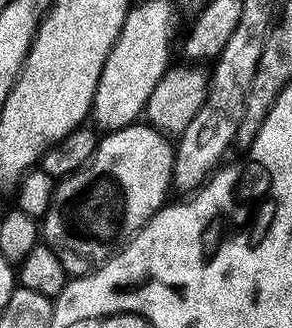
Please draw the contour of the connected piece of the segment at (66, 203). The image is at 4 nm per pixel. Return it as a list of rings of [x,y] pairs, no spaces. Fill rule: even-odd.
[[[136,122],[116,132],[106,133],[87,165],[56,183],[53,202],[41,218],[42,239],[64,258],[72,256],[75,260],[95,260],[91,262],[110,260],[168,203],[167,191],[172,191],[174,171],[172,141],[151,124]]]

